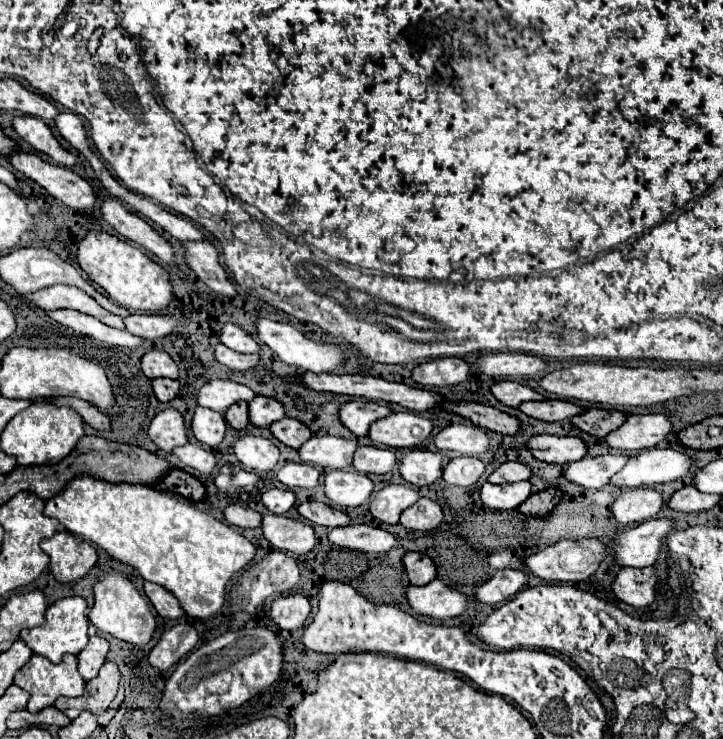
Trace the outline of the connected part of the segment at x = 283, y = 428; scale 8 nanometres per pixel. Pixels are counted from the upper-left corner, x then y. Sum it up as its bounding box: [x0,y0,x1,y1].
[270,418,312,450]

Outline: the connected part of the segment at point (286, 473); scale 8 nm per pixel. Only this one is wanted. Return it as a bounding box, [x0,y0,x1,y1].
[278,462,320,488]

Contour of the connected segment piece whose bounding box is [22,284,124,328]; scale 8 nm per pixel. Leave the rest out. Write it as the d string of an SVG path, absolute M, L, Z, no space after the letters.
M50 286L50 288L42 288L38 292L28 292L22 294L28 302L32 302L34 306L42 308L42 310L56 310L56 308L72 308L90 316L96 316L100 322L104 322L106 326L112 328L124 328L124 320L120 316L114 316L110 312L104 312L104 308L100 308L100 304L96 304L90 296L84 296L84 292L80 292L78 288L72 286Z

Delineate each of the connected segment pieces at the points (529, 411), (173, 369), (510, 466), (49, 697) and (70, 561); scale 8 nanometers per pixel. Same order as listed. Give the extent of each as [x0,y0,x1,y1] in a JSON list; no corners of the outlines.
[[518,400,582,422],[142,350,178,380],[488,462,530,484],[14,654,84,712],[42,532,98,582]]

